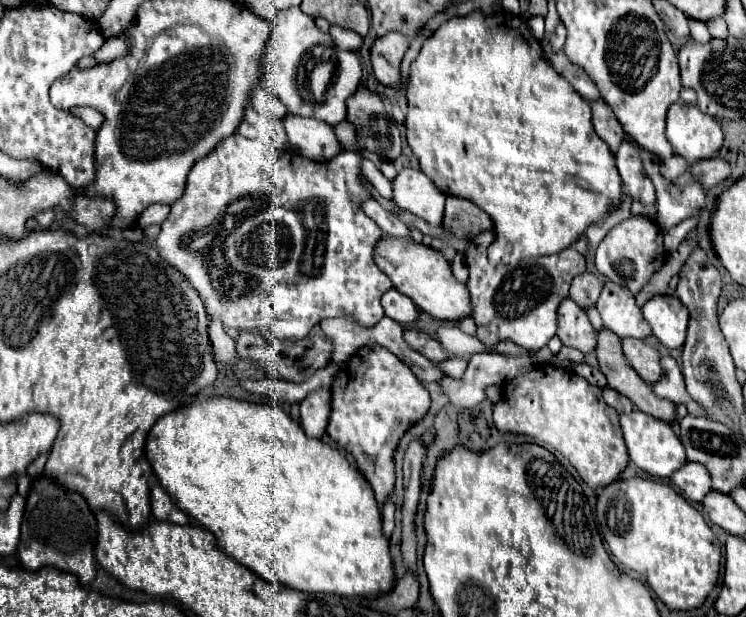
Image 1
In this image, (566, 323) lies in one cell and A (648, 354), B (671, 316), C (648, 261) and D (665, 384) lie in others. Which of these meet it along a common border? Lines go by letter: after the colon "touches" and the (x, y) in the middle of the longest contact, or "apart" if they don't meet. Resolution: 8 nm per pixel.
A: apart
B: apart
C: apart
D: apart

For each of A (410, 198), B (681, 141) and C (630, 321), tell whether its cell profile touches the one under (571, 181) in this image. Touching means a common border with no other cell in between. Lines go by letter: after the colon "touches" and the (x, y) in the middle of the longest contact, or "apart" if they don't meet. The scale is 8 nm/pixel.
A: touches (432, 181)
B: apart
C: apart

